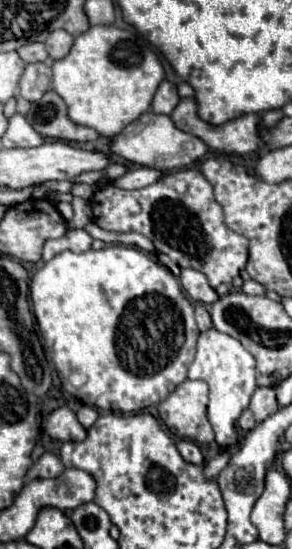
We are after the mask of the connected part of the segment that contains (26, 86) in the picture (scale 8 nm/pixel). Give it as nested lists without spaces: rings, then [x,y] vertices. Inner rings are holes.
[[[30,63],[26,65],[22,77],[20,77],[20,95],[28,101],[40,101],[42,95],[50,89],[52,73],[50,67],[44,63]]]

